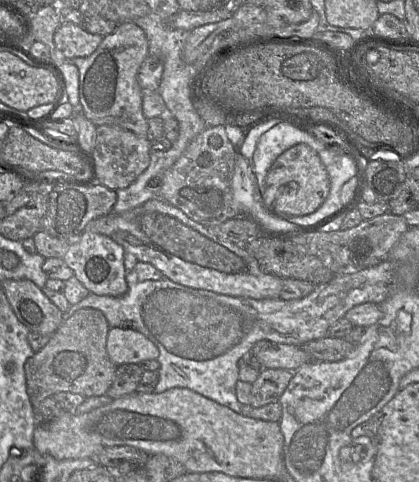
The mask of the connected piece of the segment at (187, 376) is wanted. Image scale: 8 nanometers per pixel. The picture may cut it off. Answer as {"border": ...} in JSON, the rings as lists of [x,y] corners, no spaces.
{"border":[[[125,251],[126,281],[128,291],[122,296],[97,295],[89,293],[84,299],[62,313],[63,321],[77,310],[95,308],[106,317],[111,327],[122,327],[122,322],[132,321],[131,328],[149,338],[159,349],[158,361],[159,381],[155,393],[162,393],[171,388],[188,388],[220,405],[226,406],[241,414],[242,404],[236,396],[236,383],[239,380],[239,360],[251,353],[253,346],[261,340],[272,344],[288,344],[303,346],[304,344],[322,339],[329,328],[353,307],[363,303],[380,305],[396,290],[396,273],[394,266],[388,260],[378,265],[347,275],[335,275],[324,285],[317,285],[308,296],[297,300],[251,299],[221,295],[212,291],[190,288],[173,282],[168,278],[160,280],[139,280],[134,266],[139,261],[133,254]]]}

